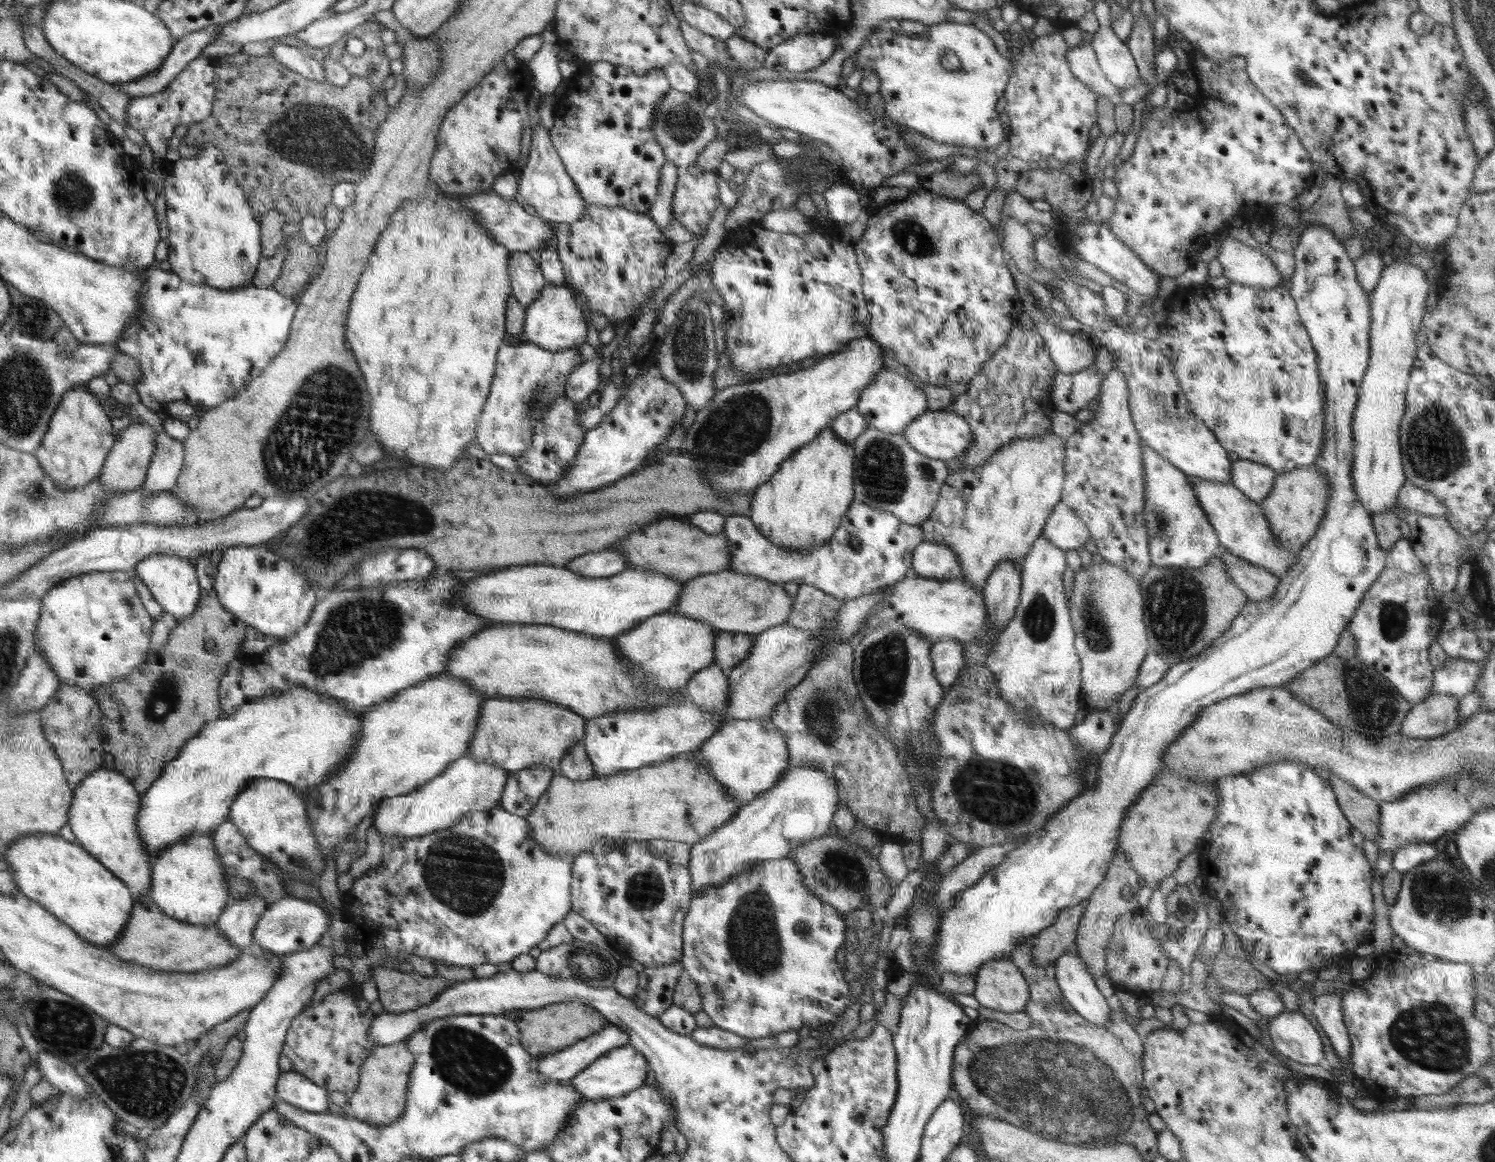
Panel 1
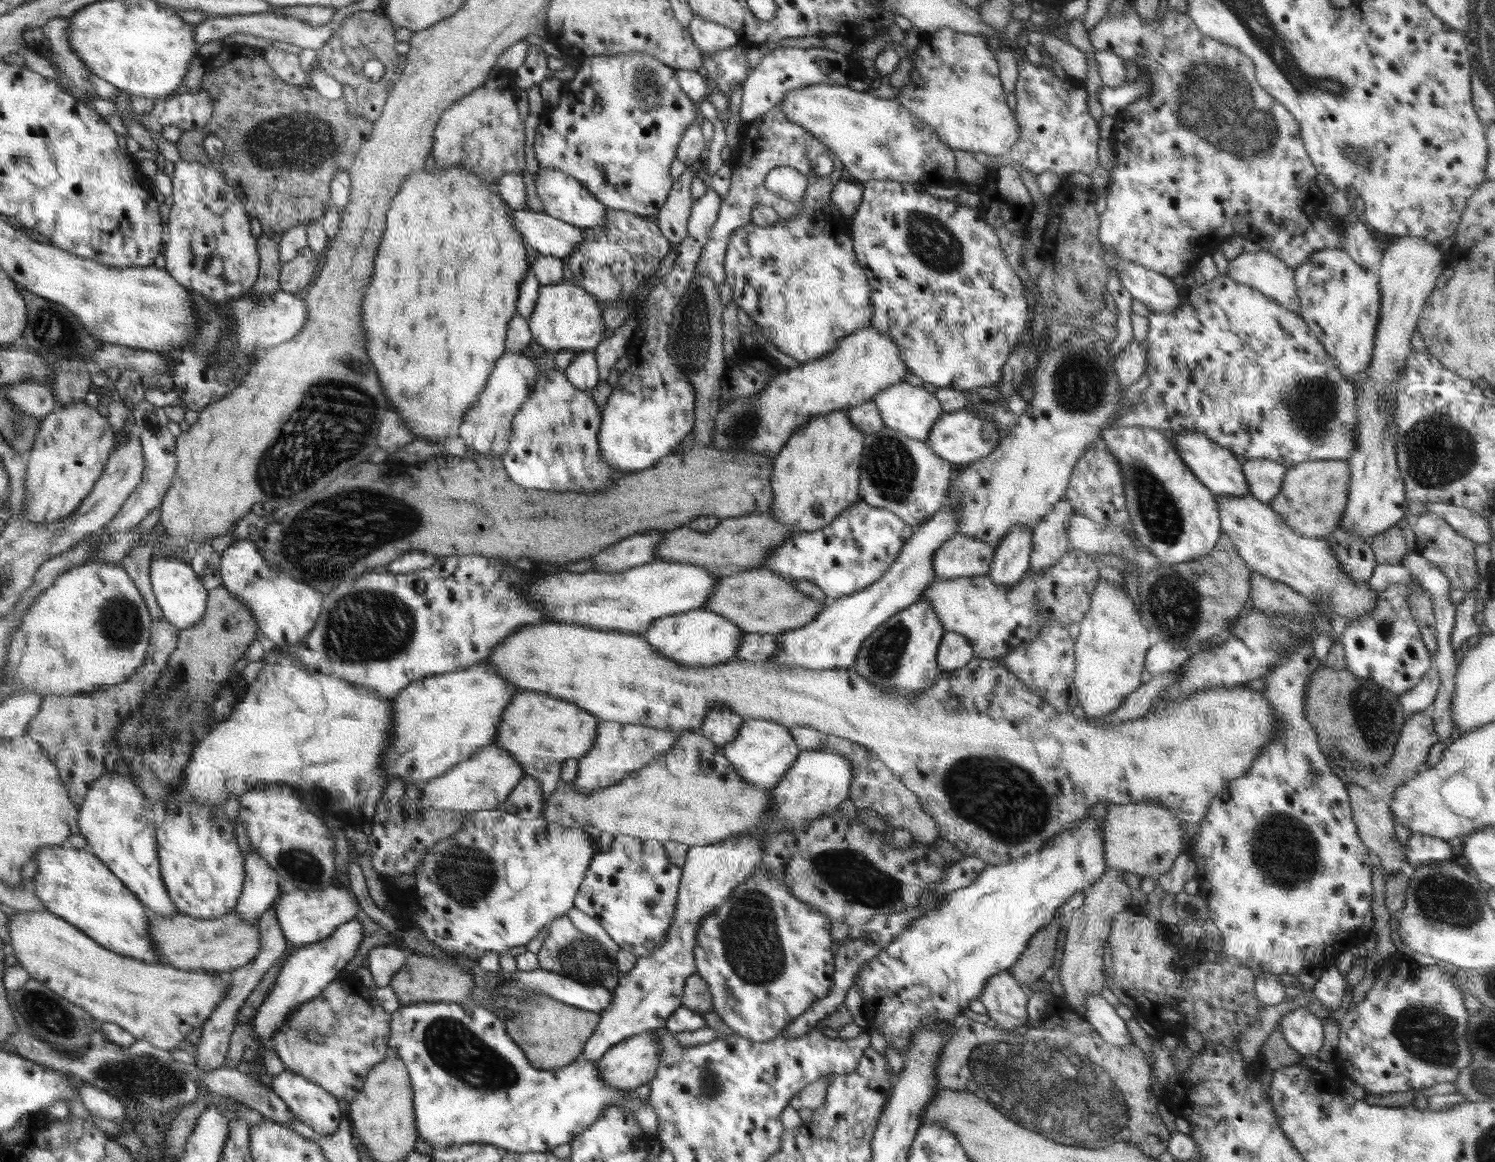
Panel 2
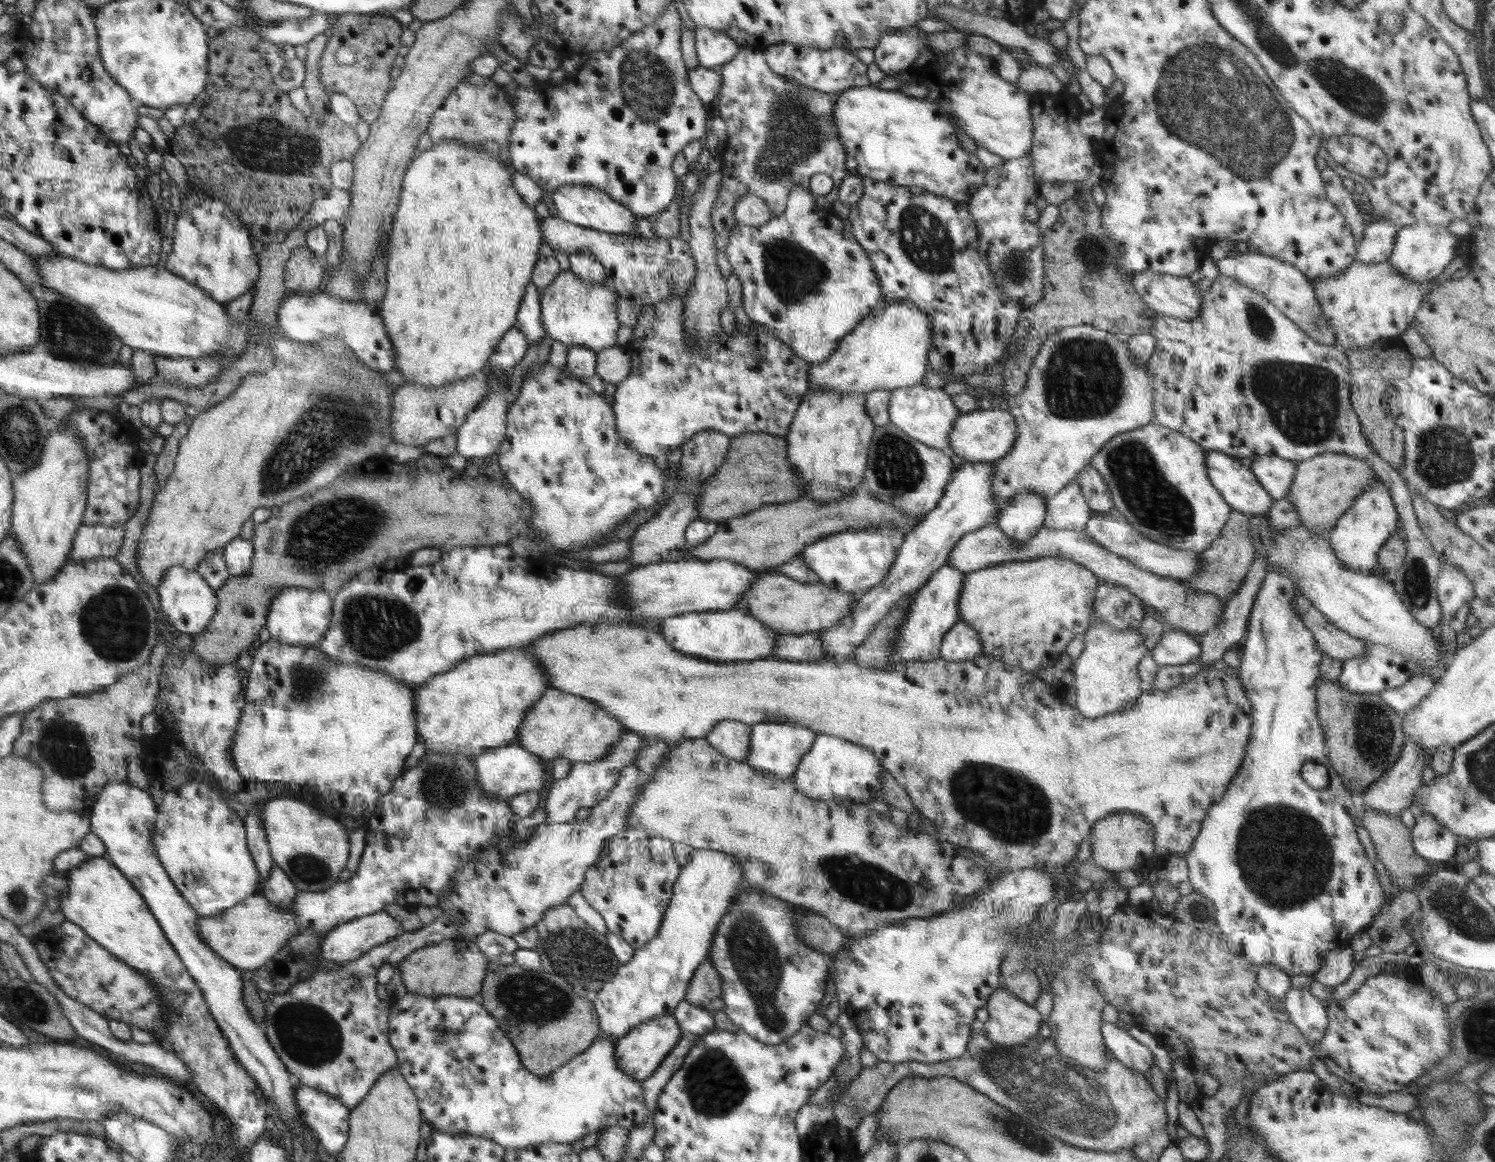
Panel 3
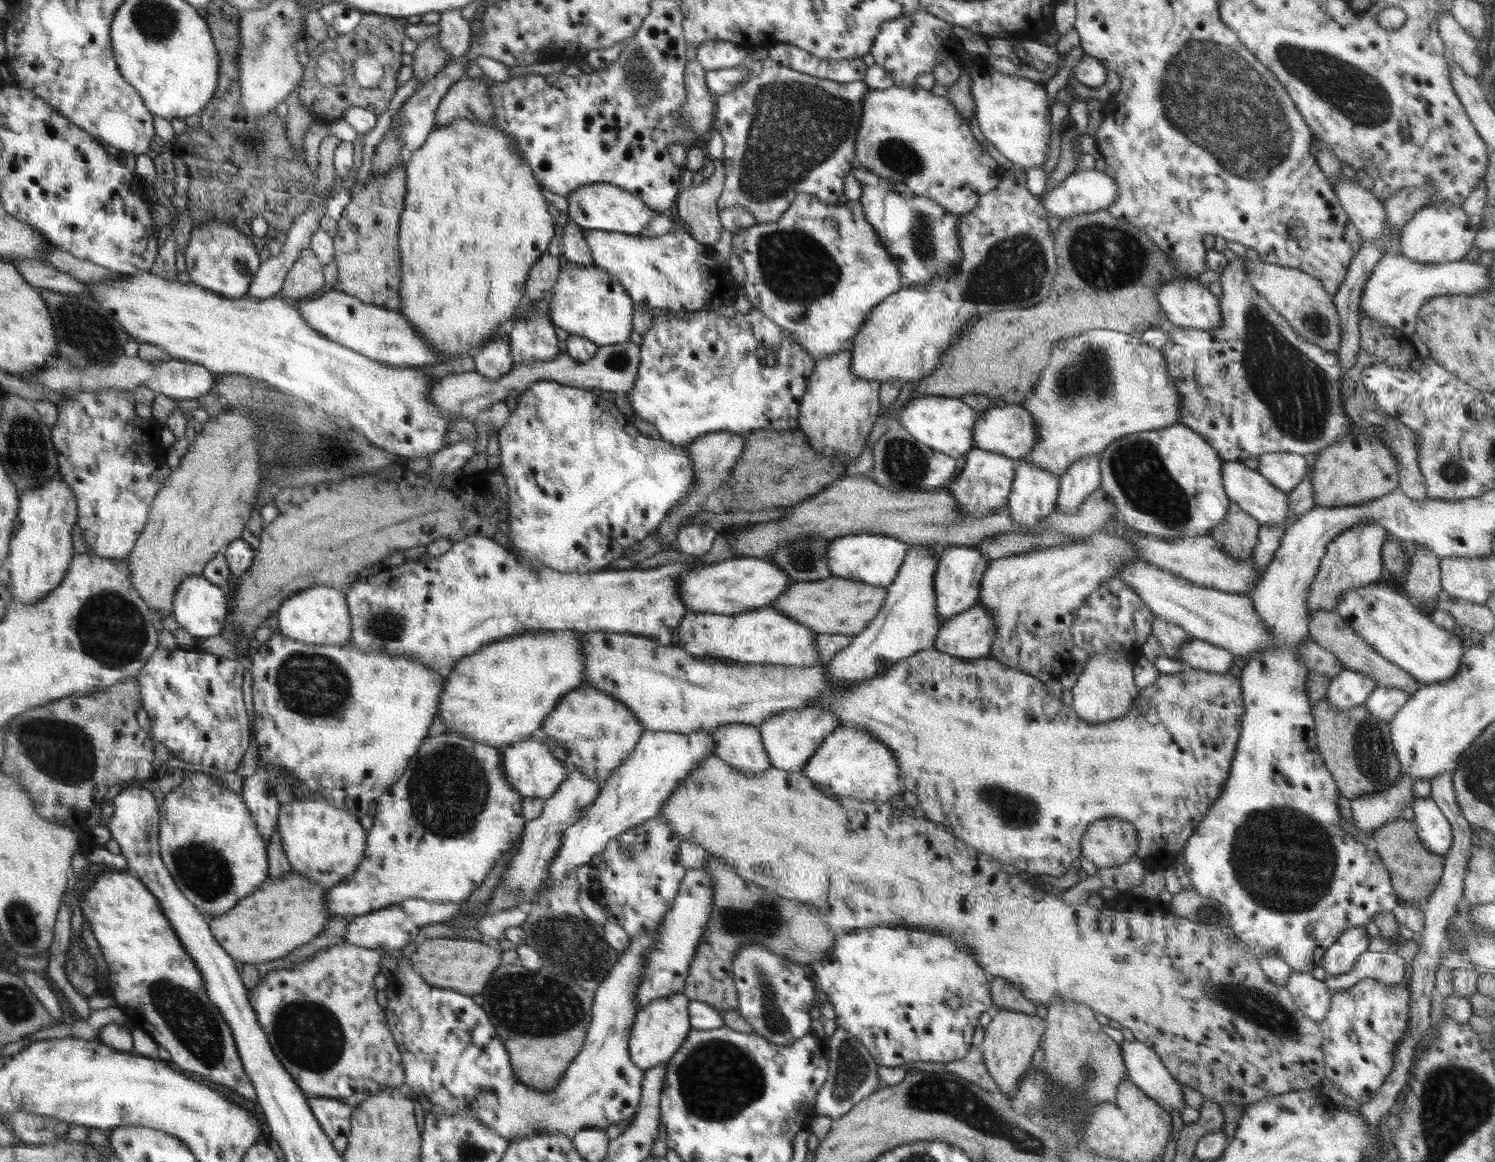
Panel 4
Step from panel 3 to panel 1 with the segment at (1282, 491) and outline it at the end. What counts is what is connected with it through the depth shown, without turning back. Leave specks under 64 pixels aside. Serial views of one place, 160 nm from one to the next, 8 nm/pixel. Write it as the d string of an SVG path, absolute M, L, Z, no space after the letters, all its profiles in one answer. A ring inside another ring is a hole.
M1232 457L1231 483L1257 503L1264 500L1273 487L1277 474L1267 466Z

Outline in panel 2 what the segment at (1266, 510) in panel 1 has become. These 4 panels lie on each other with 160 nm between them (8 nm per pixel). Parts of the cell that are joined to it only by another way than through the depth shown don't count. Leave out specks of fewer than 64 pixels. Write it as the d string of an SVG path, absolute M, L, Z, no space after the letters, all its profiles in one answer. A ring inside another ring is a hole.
M1310 460L1297 464L1286 471L1280 492L1268 503L1295 532L1323 538L1340 524L1348 504L1350 475L1348 463L1343 460Z

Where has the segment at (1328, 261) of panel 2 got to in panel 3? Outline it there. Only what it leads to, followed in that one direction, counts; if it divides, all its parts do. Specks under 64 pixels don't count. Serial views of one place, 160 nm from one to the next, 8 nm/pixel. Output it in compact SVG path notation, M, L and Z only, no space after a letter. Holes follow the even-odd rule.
M1387 261L1364 264L1364 262L1354 262L1349 267L1342 269L1339 273L1329 277L1315 277L1312 281L1314 296L1318 300L1322 314L1334 328L1335 346L1342 350L1354 350L1372 346L1374 342L1382 337L1399 337L1413 322L1414 315L1420 308L1421 300L1431 291L1432 287L1441 285L1449 277L1439 276L1437 280L1418 284L1409 280L1403 274L1397 272Z

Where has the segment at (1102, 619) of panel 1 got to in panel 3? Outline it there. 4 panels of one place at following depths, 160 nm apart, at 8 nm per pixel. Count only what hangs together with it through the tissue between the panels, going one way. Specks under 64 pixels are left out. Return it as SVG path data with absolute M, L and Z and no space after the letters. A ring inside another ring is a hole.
M1096 622L1088 628L1082 638L1084 639L1084 649L1073 662L1074 686L1072 691L1076 695L1076 708L1079 713L1086 718L1095 719L1132 708L1135 700L1144 692L1138 674L1138 665L1149 654L1140 632L1138 630L1118 632L1118 630L1112 630L1110 624L1106 624L1106 622Z

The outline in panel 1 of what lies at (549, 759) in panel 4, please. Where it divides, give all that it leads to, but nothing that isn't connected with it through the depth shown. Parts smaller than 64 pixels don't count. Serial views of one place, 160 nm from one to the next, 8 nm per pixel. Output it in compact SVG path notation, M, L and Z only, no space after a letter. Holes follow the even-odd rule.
M464 754L424 787L402 796L383 799L371 826L378 830L385 843L388 840L396 842L430 835L434 831L454 826L462 815L499 806L509 773L496 764L474 760Z

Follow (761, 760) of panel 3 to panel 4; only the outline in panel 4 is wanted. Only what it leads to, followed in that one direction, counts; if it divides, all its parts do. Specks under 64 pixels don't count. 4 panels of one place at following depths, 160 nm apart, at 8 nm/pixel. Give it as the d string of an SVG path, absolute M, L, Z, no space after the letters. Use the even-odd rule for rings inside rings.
M813 704L813 706L806 708L791 708L778 713L776 717L767 718L761 722L758 730L771 766L798 772L803 770L807 760L810 760L826 736L830 736L830 732L834 732L839 727L839 718L833 712Z

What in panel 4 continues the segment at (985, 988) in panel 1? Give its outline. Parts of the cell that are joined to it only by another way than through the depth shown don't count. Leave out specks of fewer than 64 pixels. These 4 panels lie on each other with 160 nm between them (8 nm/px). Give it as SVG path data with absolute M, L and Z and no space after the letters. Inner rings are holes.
M994 1009L992 1021L985 1028L984 1041L978 1047L983 1054L985 1067L999 1092L1009 1101L1014 1098L1018 1084L1030 1069L1034 1052L1038 1050L1046 1028L1045 1019L1010 1009Z

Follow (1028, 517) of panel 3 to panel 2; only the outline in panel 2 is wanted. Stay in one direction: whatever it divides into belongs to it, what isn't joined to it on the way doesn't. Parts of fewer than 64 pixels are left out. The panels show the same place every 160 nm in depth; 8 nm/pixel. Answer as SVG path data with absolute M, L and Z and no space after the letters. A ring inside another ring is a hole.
M1013 526L1011 531L1001 540L993 554L987 572L995 584L1009 586L1016 584L1029 570L1031 553L1032 528Z

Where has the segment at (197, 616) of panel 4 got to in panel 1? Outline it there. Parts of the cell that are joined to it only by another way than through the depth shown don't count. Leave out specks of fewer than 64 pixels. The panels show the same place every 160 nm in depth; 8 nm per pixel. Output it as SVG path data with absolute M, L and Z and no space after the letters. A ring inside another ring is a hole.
M153 554L146 556L134 568L135 577L141 580L150 590L164 612L176 618L178 622L186 620L197 611L200 601L200 586L196 580L194 568L186 557L169 554Z

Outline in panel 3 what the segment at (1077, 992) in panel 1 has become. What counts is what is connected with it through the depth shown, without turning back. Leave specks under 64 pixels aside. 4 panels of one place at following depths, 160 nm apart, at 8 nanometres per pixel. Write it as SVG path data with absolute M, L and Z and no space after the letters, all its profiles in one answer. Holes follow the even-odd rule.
M1103 1021L1101 1033L1108 1052L1116 1060L1148 1077L1149 1068L1154 1064L1150 1049L1134 1039L1120 1023Z

